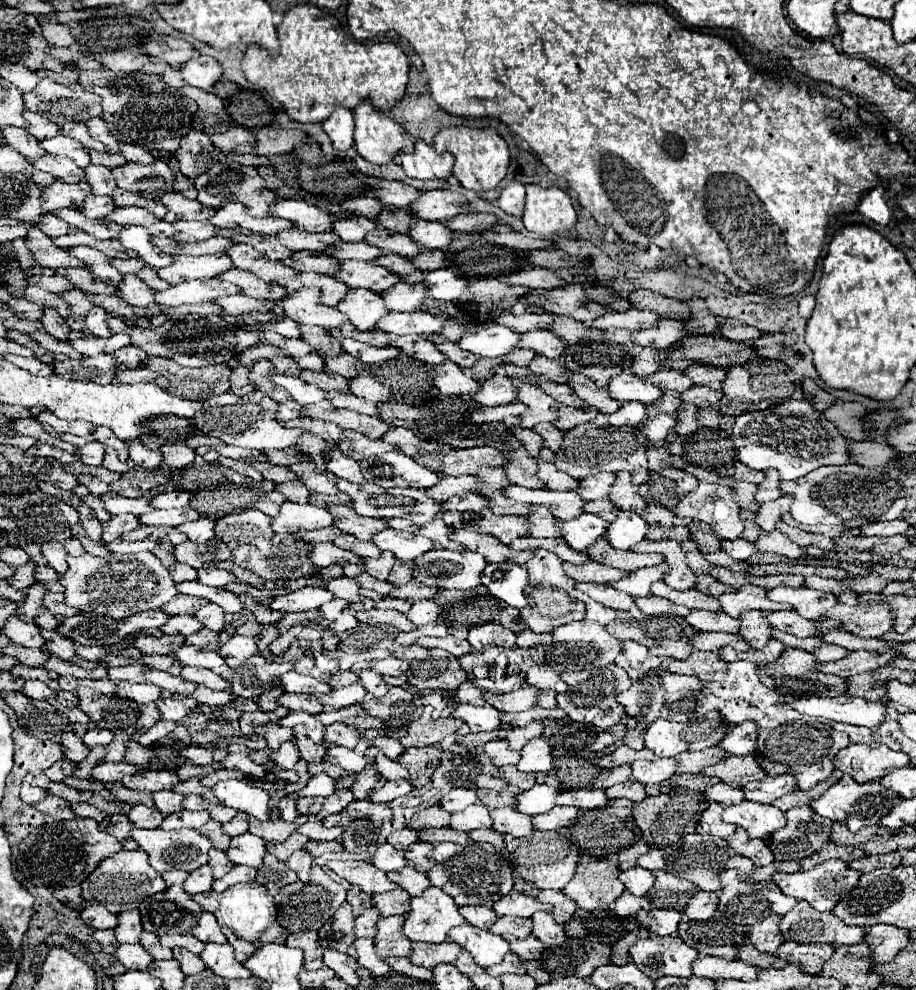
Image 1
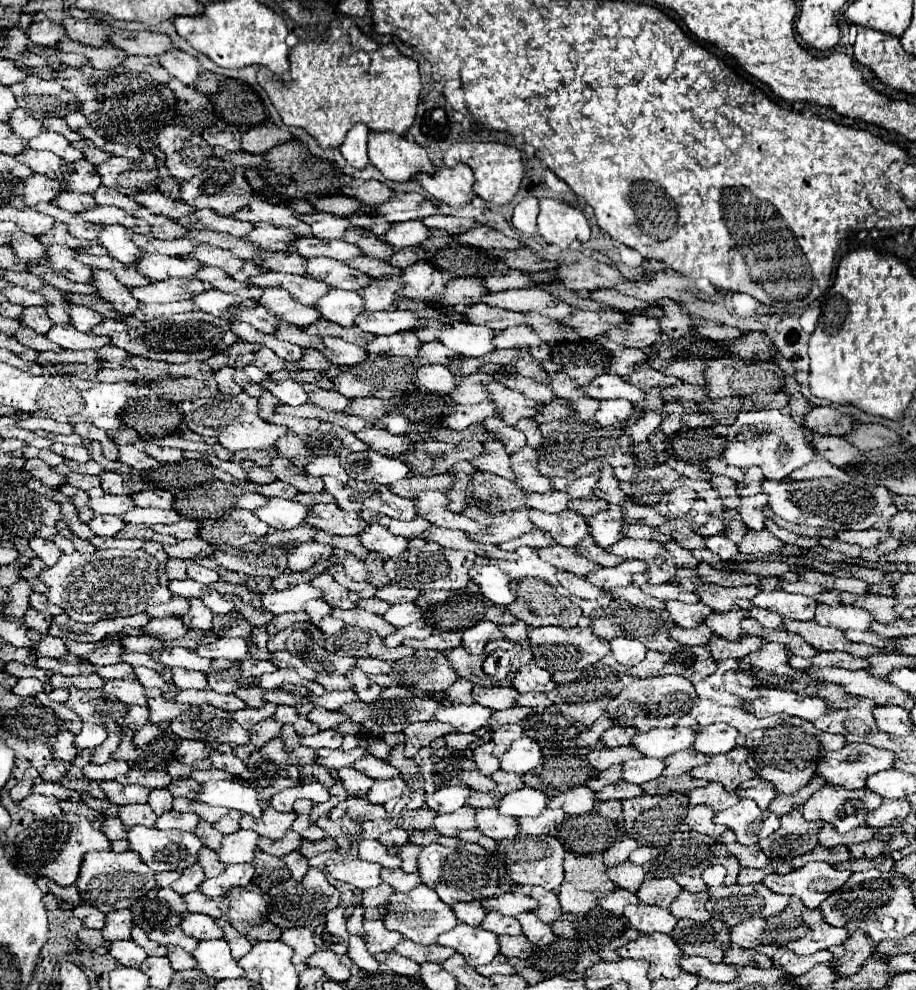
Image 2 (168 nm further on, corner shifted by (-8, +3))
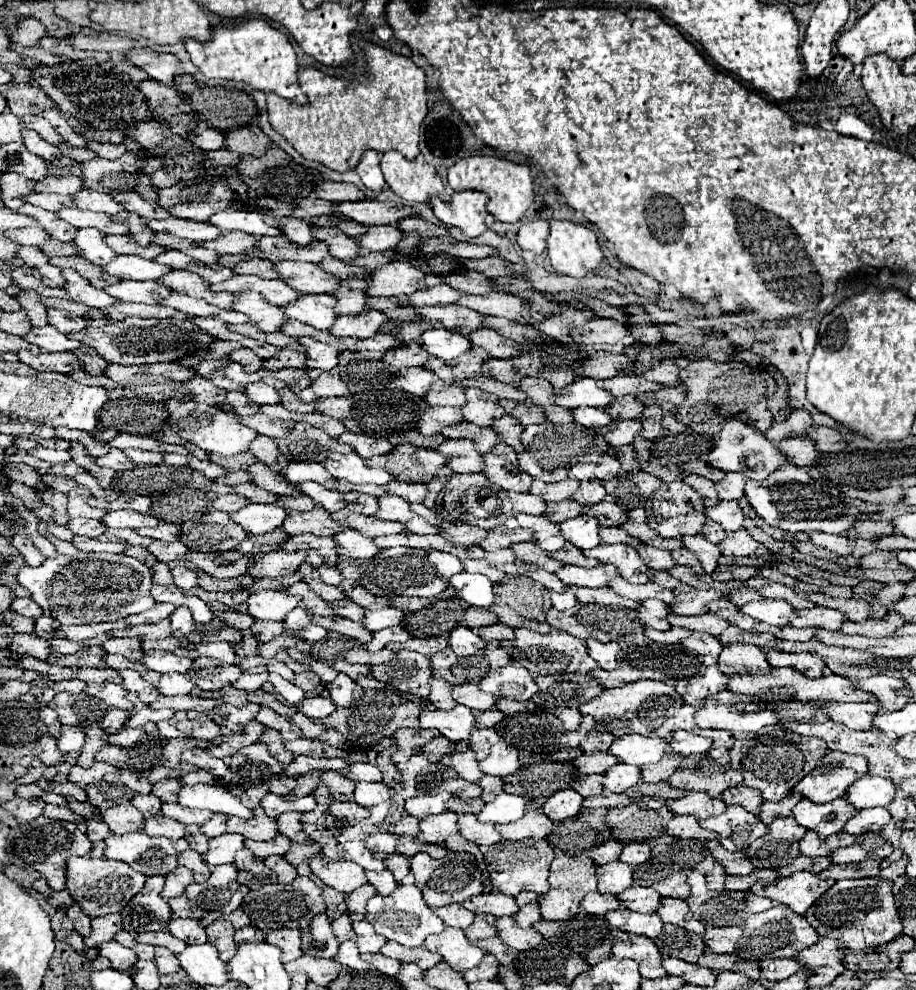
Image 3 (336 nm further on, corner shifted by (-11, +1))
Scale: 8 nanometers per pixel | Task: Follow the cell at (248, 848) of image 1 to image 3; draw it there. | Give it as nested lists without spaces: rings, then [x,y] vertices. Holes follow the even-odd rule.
[[[222,834],[208,842],[208,852],[204,854],[204,862],[208,866],[232,864],[234,854],[244,848],[244,836],[240,834]]]

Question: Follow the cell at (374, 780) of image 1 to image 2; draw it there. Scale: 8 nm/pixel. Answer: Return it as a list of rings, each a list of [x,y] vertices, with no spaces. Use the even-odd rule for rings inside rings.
[[[341,768],[339,770],[339,778],[345,786],[345,790],[349,792],[349,796],[357,796],[357,798],[365,798],[365,794],[369,792],[369,786],[373,786],[373,778],[361,774],[355,768]]]

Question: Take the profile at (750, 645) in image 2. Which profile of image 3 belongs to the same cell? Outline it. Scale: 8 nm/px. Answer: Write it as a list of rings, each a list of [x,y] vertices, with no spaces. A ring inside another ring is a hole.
[[[692,632],[690,636],[686,636],[682,640],[682,646],[700,656],[710,656],[710,658],[718,658],[718,654],[722,652],[722,644],[718,638],[710,634],[698,634],[698,632]]]

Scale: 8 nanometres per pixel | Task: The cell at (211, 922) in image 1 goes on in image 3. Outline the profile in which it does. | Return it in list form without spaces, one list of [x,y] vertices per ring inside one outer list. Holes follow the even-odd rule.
[[[178,918],[178,920],[170,920],[168,922],[168,932],[180,940],[184,940],[186,944],[204,944],[208,942],[208,936],[202,928],[202,924],[198,920],[190,920],[190,918]]]

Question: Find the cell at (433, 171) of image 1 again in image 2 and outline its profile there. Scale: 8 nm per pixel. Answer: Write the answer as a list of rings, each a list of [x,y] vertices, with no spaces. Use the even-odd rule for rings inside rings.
[[[457,164],[455,168],[441,166],[433,174],[417,174],[421,186],[435,198],[451,206],[463,206],[473,198],[475,176],[469,166]]]

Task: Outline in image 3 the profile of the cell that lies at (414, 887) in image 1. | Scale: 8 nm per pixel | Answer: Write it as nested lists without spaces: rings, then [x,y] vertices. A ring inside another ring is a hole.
[[[382,870],[382,872],[366,872],[366,878],[368,878],[368,882],[374,888],[378,888],[378,894],[390,894],[398,886],[398,882],[394,880],[392,872],[388,872],[388,870]]]

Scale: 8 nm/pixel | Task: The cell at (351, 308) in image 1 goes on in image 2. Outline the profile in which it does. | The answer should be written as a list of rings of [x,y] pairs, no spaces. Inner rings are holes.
[[[331,290],[315,306],[325,320],[331,320],[345,328],[355,326],[357,314],[365,312],[365,302],[361,302],[361,294],[345,290]]]

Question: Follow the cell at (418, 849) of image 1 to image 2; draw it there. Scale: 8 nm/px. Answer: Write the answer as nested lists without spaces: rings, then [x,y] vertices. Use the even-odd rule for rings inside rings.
[[[413,844],[399,846],[397,854],[403,860],[401,870],[405,870],[405,872],[417,872],[417,858],[421,854],[421,846],[413,846]]]

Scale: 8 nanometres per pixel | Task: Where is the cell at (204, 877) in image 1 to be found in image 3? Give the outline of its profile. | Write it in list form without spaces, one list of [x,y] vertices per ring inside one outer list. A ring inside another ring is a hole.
[[[176,866],[168,876],[166,876],[166,884],[162,888],[162,896],[168,900],[168,898],[174,898],[174,896],[182,896],[184,888],[192,882],[192,872],[184,866]]]

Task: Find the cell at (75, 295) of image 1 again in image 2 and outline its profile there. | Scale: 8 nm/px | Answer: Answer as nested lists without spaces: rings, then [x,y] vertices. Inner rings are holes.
[[[47,302],[47,314],[49,314],[49,318],[53,320],[53,324],[61,324],[61,322],[69,322],[69,314],[67,314],[67,310],[63,310],[59,304],[51,304],[51,302]]]

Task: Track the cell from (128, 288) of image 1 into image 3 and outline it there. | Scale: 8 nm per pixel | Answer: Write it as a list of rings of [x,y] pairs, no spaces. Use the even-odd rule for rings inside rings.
[[[66,268],[64,270],[64,288],[68,292],[68,298],[76,300],[76,302],[82,302],[90,308],[100,308],[100,310],[106,310],[108,306],[114,304],[114,298],[108,296],[104,290],[98,290],[94,288],[92,284],[88,284],[78,272],[74,272],[72,268]]]

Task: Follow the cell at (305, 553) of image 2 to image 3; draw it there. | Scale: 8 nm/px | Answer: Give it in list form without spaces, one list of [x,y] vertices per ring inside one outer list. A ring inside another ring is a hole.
[[[264,552],[264,554],[252,554],[252,564],[248,566],[246,574],[252,578],[280,578],[294,574],[296,568],[304,562],[306,552]]]

